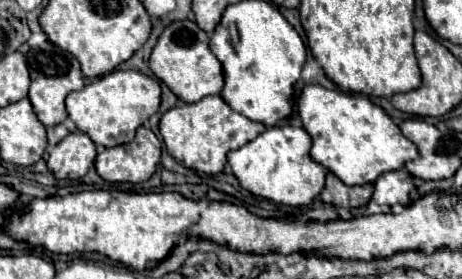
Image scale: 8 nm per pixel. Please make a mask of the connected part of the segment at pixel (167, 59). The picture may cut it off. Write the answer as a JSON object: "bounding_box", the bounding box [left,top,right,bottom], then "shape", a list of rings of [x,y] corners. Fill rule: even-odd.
{"bounding_box":[149,20,223,104],"shape":[[[177,20],[163,30],[151,52],[149,66],[153,74],[163,80],[179,100],[187,104],[199,102],[205,96],[221,94],[223,90],[223,66],[211,52],[209,42],[211,38],[193,20]]]}

